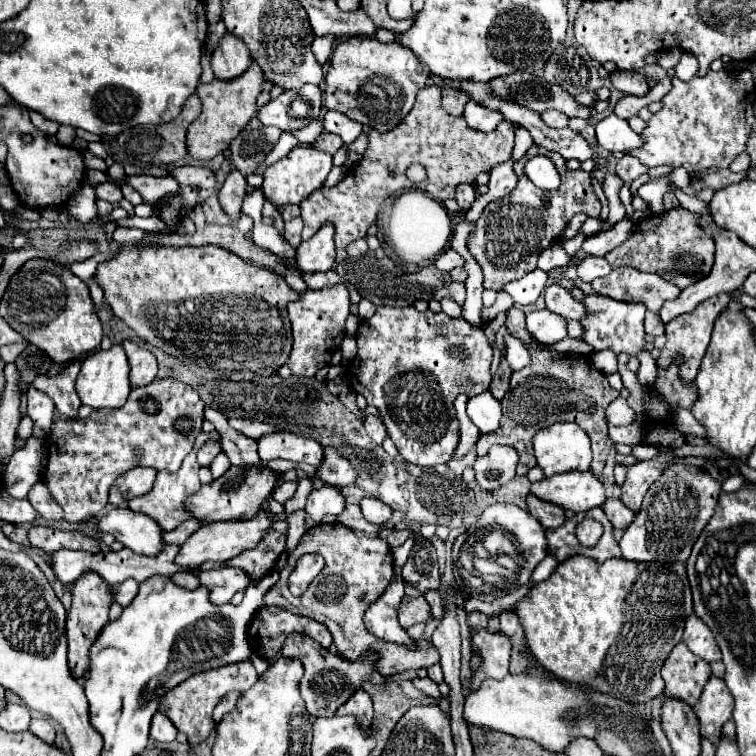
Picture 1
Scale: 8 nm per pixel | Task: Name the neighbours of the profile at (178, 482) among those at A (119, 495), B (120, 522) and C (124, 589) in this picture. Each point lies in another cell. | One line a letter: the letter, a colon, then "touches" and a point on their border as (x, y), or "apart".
A: touches (146, 492)
B: touches (147, 516)
C: apart

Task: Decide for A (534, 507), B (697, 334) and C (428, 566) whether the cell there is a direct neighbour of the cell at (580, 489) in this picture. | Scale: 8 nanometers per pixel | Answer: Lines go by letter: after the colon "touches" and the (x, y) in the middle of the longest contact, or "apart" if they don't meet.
A: touches (547, 501)
B: apart
C: apart

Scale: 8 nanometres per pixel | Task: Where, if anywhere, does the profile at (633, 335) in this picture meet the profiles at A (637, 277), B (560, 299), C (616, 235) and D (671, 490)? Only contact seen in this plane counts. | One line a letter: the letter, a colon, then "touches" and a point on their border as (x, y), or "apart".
A: touches (622, 300)
B: touches (587, 312)
C: apart
D: apart

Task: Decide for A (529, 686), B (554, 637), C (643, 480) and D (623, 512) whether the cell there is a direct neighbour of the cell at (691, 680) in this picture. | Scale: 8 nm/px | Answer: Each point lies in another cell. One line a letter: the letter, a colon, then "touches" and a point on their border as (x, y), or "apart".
A: apart
B: touches (664, 664)
C: apart
D: apart

